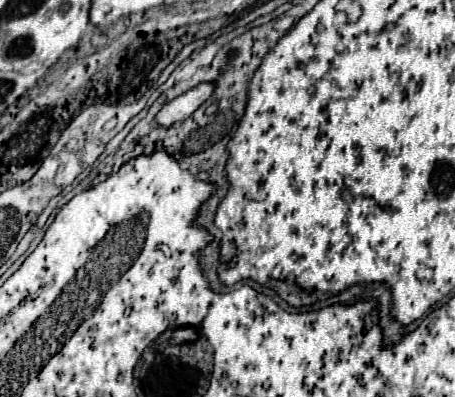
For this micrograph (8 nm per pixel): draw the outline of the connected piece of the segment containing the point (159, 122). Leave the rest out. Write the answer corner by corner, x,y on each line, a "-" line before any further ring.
201,83
197,85
193,91
187,91
183,95
179,95
177,99
165,103
165,107
155,115
153,123
157,127
173,127
175,123
181,123
185,119
189,119
195,109
199,109
213,93
213,85
209,83

